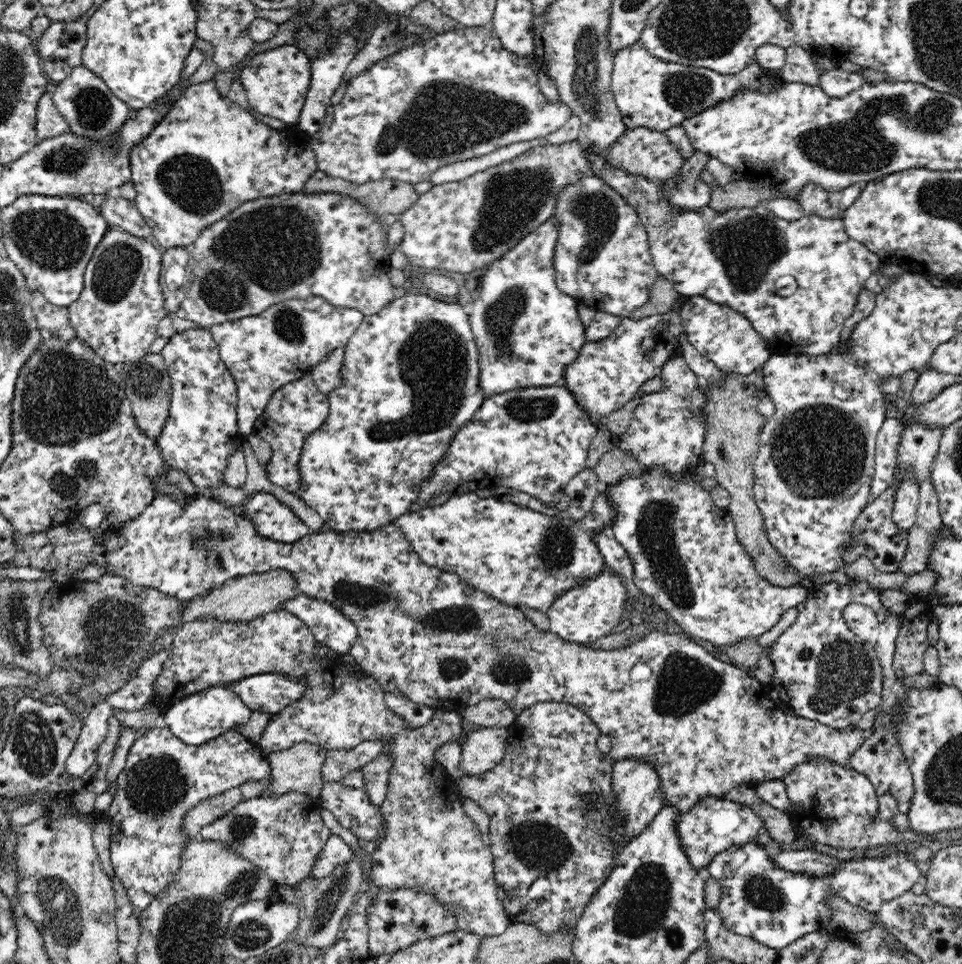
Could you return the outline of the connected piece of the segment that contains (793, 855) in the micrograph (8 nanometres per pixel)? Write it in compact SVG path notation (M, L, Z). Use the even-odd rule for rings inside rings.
M812 850L781 851L772 859L778 867L793 873L806 873L810 876L828 876L838 870L840 860L812 852Z

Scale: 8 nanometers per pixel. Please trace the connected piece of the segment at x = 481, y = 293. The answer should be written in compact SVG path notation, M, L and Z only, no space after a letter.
M555 219L544 221L536 230L533 230L530 234L527 234L514 248L504 253L498 260L491 262L488 265L488 269L478 277L480 282L480 290L478 290L478 298L472 302L474 309L472 314L469 316L469 324L471 325L472 333L475 337L477 349L479 350L479 366L480 366L480 377L479 387L482 389L483 394L486 397L494 396L494 394L502 394L508 390L522 390L524 388L534 388L536 386L554 386L558 384L562 377L565 376L565 371L571 363L574 363L578 359L578 350L584 346L587 342L585 337L585 327L579 316L580 304L570 296L562 293L558 288L555 281L555 268L554 262L554 247L558 238L558 227Z

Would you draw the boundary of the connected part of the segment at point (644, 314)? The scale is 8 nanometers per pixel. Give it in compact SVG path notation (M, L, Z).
M659 276L650 289L650 300L642 308L632 312L629 318L638 321L656 314L668 314L670 310L681 308L683 303L680 303L680 300L683 300L683 297L674 290L672 283L668 282L665 277Z

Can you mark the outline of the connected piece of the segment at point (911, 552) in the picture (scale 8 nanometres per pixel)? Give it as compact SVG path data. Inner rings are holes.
M930 478L919 485L917 521L908 529L908 546L900 562L904 575L921 574L928 566L931 546L943 525L939 500Z

